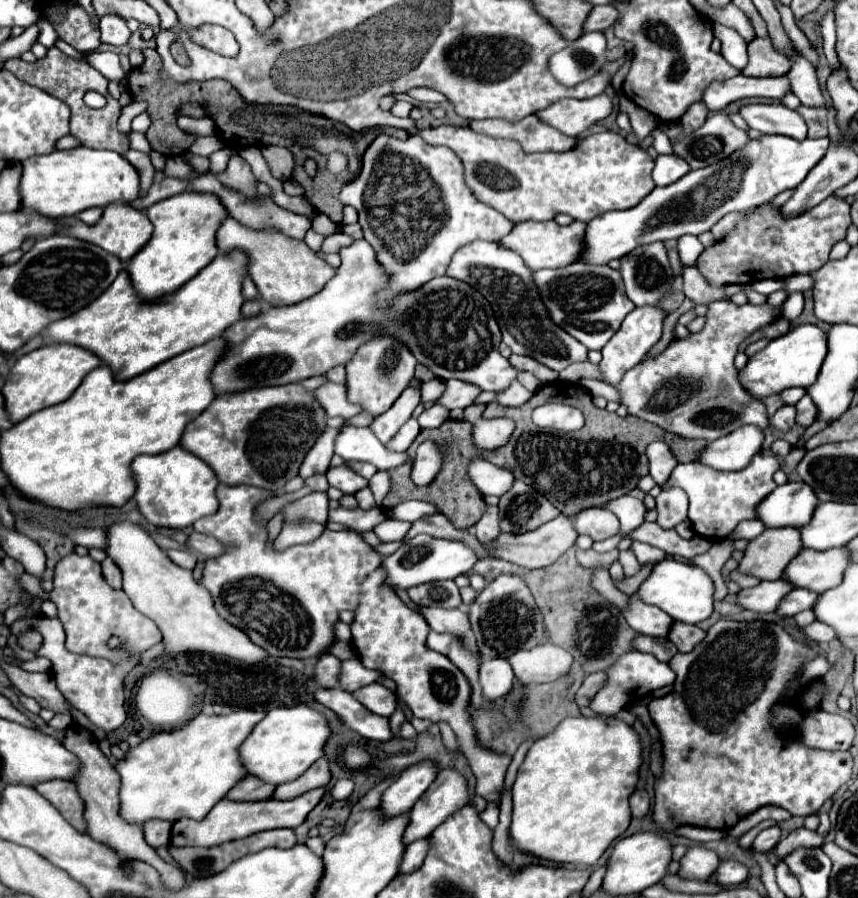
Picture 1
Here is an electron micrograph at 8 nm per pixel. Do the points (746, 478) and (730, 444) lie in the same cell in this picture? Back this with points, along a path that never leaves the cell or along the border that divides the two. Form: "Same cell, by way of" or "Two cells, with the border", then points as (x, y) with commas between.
Two cells, with the border (694, 462), (705, 464), (707, 467), (712, 467), (717, 471), (738, 471), (744, 469), (751, 462), (751, 459), (758, 452), (761, 451)

